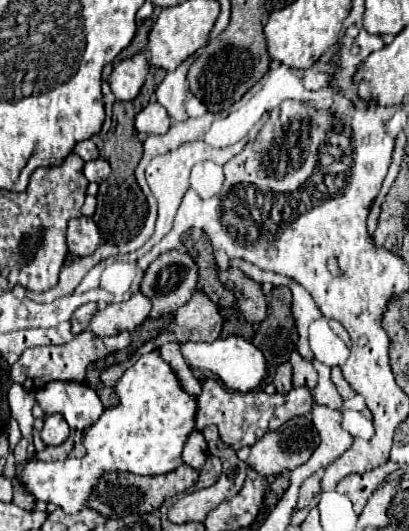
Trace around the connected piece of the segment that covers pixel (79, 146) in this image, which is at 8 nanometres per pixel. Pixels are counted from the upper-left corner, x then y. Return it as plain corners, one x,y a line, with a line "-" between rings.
93,140
77,142
75,148
73,148
73,152
75,152
77,156
81,156
85,162
87,162
87,160
95,160
95,158
99,158
99,152
97,152
97,146
93,144

